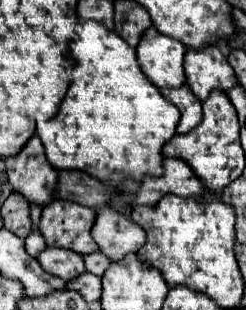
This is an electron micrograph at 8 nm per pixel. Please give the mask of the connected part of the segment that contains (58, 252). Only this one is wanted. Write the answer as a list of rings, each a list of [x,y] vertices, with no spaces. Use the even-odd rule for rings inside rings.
[[[44,249],[38,255],[38,261],[46,273],[52,273],[64,281],[76,279],[86,271],[82,255],[68,249]]]

